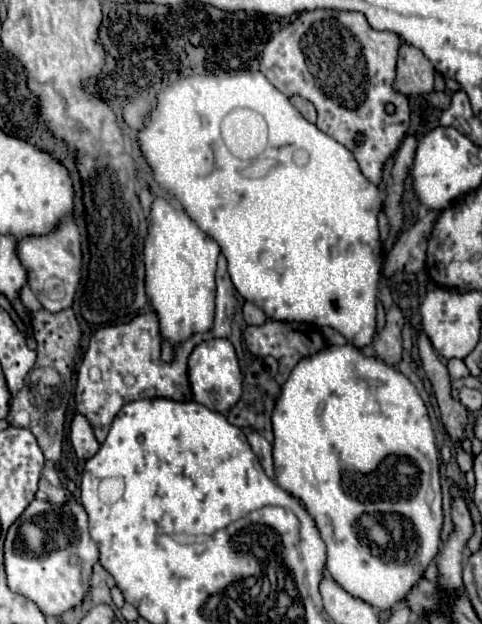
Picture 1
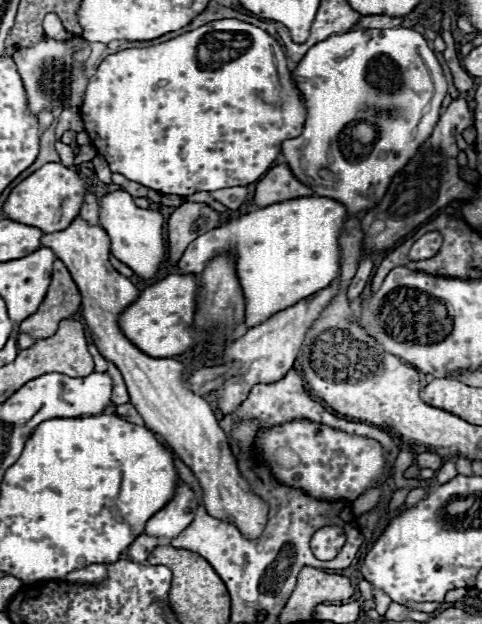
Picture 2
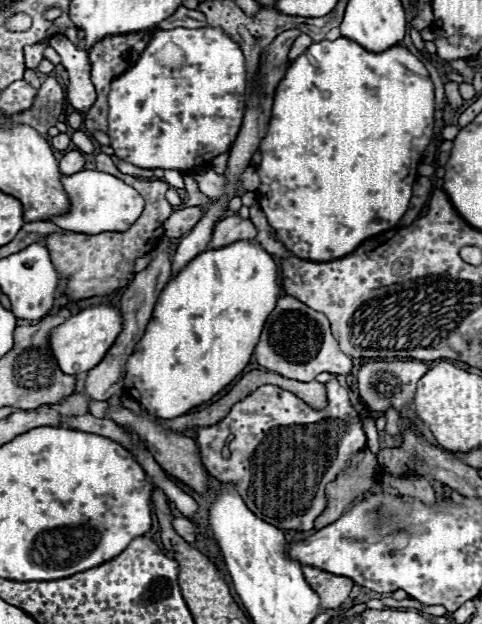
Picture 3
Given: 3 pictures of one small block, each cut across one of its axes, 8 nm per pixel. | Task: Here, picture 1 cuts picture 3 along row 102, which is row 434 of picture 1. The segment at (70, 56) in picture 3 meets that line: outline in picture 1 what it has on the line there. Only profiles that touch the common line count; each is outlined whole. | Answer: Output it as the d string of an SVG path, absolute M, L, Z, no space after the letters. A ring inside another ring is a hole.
M76 414L74 420L72 420L70 439L80 460L90 460L100 448L96 438L94 438L94 432L92 432L88 420L82 414Z

